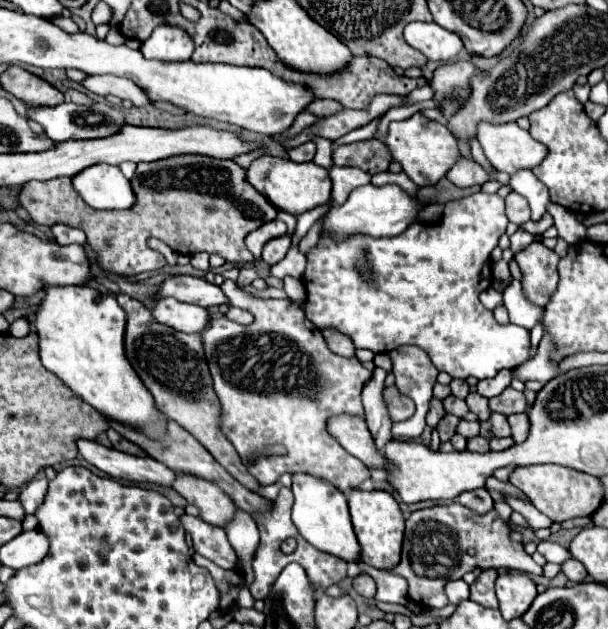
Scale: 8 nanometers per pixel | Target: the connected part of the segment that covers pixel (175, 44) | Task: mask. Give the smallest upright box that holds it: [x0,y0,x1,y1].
[140,24,194,62]

